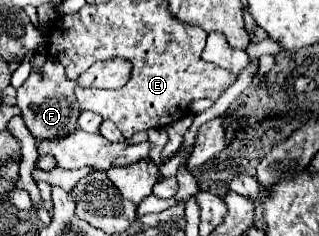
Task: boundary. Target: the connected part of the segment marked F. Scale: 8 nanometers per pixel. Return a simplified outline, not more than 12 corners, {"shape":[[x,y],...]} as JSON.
{"shape":[[47,59],[17,89],[37,141],[67,137],[81,109],[77,81]]}

